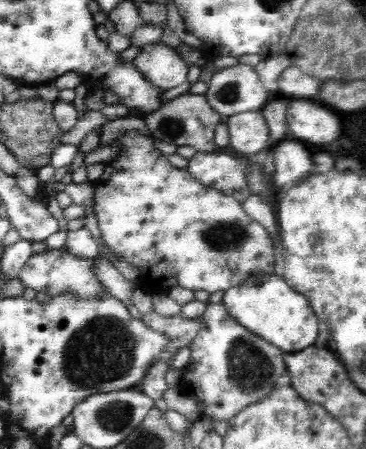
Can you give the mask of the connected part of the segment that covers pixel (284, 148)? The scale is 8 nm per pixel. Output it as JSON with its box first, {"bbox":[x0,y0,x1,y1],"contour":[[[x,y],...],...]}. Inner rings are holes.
{"bbox":[272,141,312,188],"contour":[[[280,141],[276,145],[272,145],[272,152],[274,153],[272,182],[278,188],[294,186],[294,183],[298,179],[304,178],[312,168],[310,152],[300,142]]]}

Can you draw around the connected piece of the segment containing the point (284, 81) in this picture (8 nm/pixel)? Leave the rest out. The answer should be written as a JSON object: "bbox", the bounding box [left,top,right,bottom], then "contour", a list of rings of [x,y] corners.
{"bbox":[278,65,320,98],"contour":[[[289,65],[278,77],[278,91],[292,98],[312,98],[318,92],[320,81],[304,74],[297,66]]]}

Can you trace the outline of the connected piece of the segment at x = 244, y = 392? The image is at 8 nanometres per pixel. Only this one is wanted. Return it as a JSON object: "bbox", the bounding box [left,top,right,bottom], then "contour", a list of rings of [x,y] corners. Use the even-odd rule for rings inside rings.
{"bbox":[179,301,287,422],"contour":[[[209,301],[206,303],[205,311],[198,317],[201,324],[200,330],[188,346],[191,352],[190,360],[182,369],[182,385],[179,387],[184,395],[195,399],[201,412],[200,418],[204,420],[211,418],[212,422],[229,421],[247,405],[262,400],[263,397],[270,394],[271,389],[278,382],[285,380],[287,372],[284,362],[285,353],[273,344],[266,342],[262,337],[246,330],[227,312],[228,308],[225,308],[224,301],[216,304],[209,303]]]}

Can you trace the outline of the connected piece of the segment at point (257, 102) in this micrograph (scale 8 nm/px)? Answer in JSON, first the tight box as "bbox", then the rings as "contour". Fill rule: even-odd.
{"bbox":[203,64,268,116],"contour":[[[248,64],[220,69],[207,83],[208,90],[203,94],[220,116],[261,111],[268,100],[268,91],[264,89],[262,79]]]}

